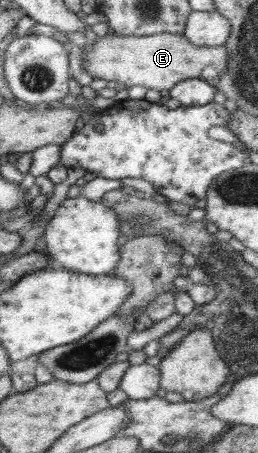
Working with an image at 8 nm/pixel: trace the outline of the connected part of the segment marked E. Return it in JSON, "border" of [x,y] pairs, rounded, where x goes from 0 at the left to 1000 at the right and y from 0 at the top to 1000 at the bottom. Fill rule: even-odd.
{"border":[[[415,73],[399,82],[345,82],[345,95],[318,106],[322,150],[364,174],[403,172],[496,192],[543,188],[612,201],[659,199],[674,185],[733,172],[771,172],[837,192],[857,163],[888,150],[876,128],[891,128],[891,121],[872,97],[767,102],[736,95],[729,82],[667,73],[585,75],[566,82]]]}

